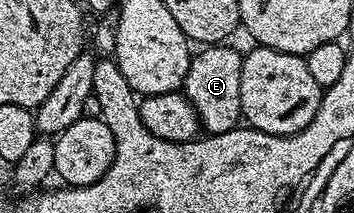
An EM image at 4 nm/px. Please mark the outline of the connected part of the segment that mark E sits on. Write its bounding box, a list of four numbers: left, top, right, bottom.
[181,44,243,134]

